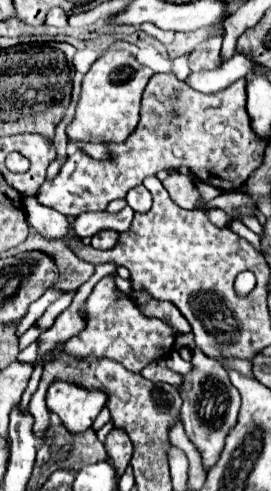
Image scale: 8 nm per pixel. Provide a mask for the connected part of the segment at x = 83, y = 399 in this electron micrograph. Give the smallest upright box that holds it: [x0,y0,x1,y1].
[46,382,104,432]

